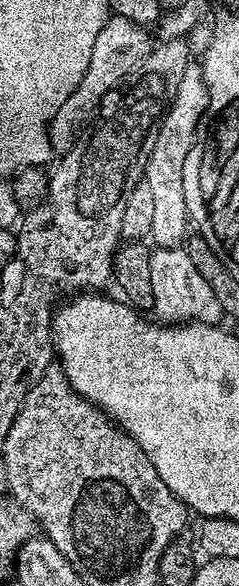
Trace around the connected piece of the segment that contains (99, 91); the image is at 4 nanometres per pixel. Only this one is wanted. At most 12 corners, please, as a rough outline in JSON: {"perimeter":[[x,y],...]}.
{"perimeter":[[112,16],[48,138],[72,149],[106,93],[147,54],[145,27]]}

